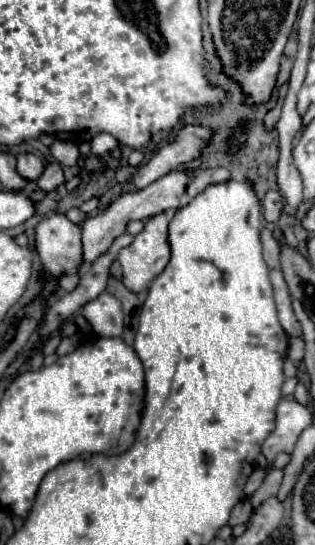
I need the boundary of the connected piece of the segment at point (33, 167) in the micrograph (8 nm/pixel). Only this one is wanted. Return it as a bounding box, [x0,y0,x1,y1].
[17,154,43,180]

